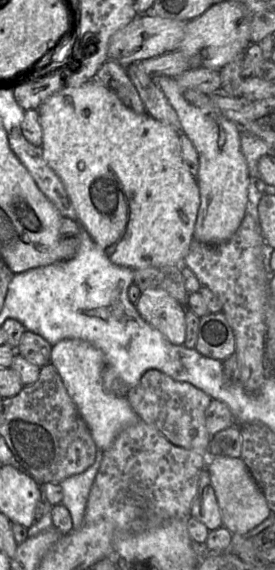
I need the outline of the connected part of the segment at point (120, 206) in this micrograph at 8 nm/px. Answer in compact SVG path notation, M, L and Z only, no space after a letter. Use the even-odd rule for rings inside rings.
M94 79L80 86L67 87L46 99L37 109L42 128L43 157L59 176L77 213L80 227L84 227L92 239L101 247L109 260L118 266L140 269L183 265L191 242L200 206L200 193L196 177L192 176L181 155L180 131L158 121L148 114L137 114L130 110L107 86Z

